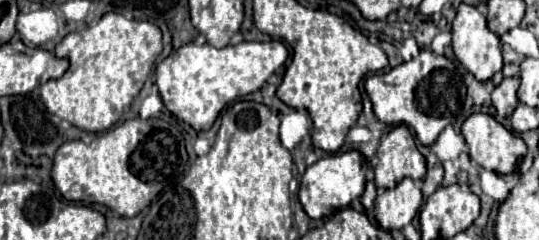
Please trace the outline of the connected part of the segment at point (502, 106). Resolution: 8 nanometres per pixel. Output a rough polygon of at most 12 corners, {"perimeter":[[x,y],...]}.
{"perimeter":[[507,77],[493,89],[492,105],[509,117],[519,105],[519,77]]}

